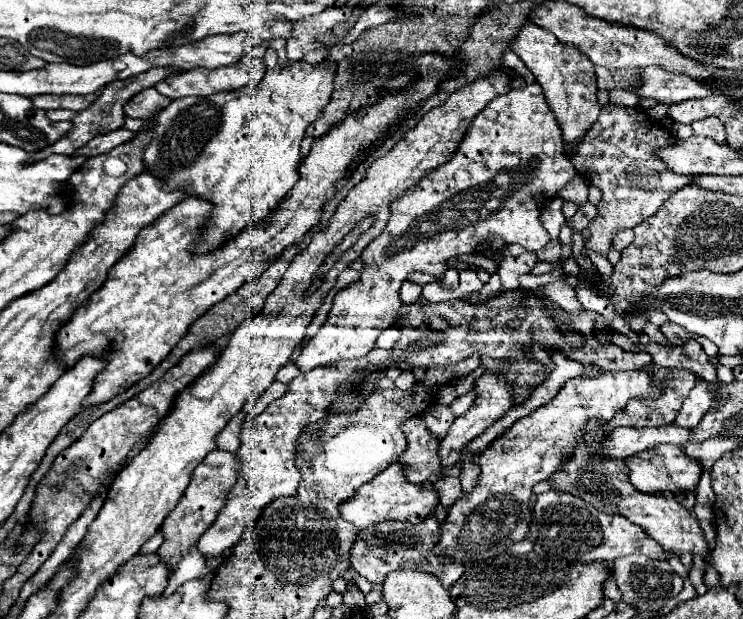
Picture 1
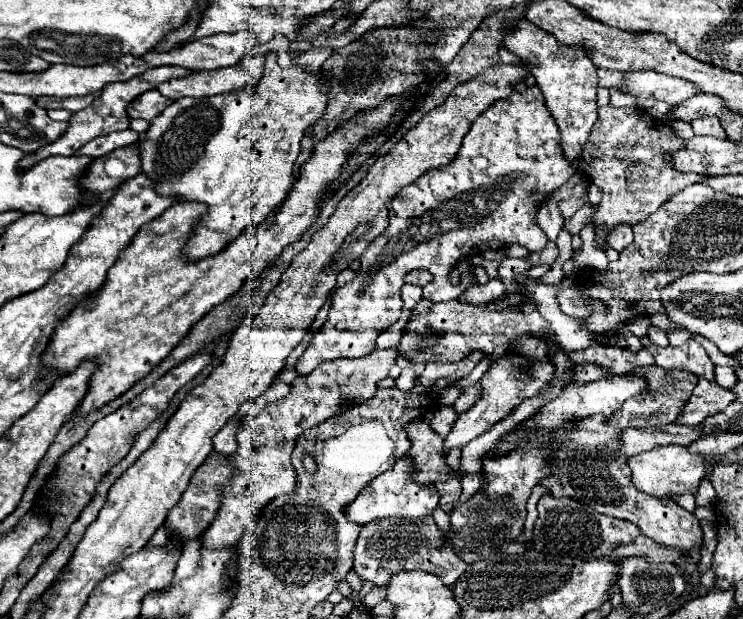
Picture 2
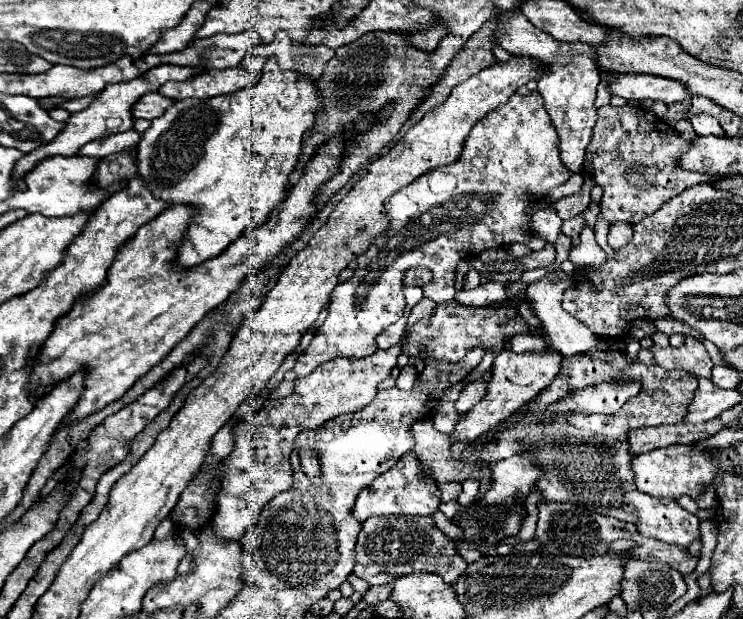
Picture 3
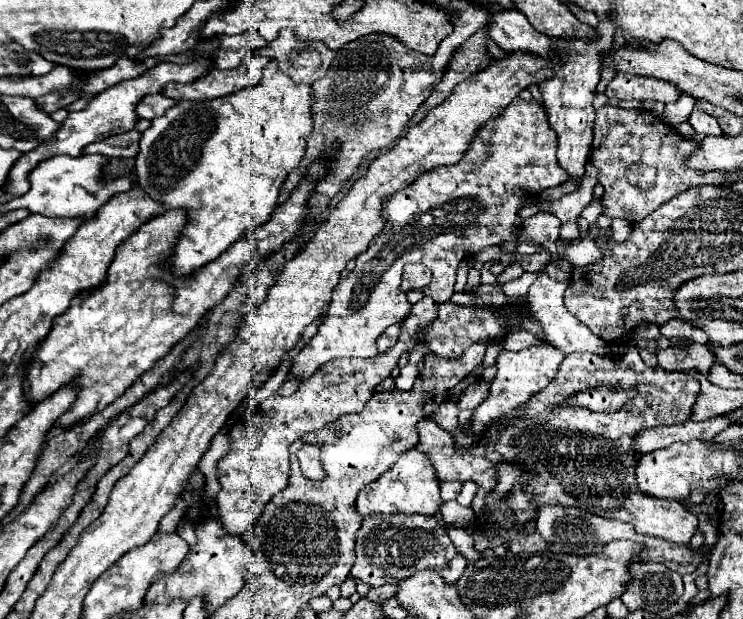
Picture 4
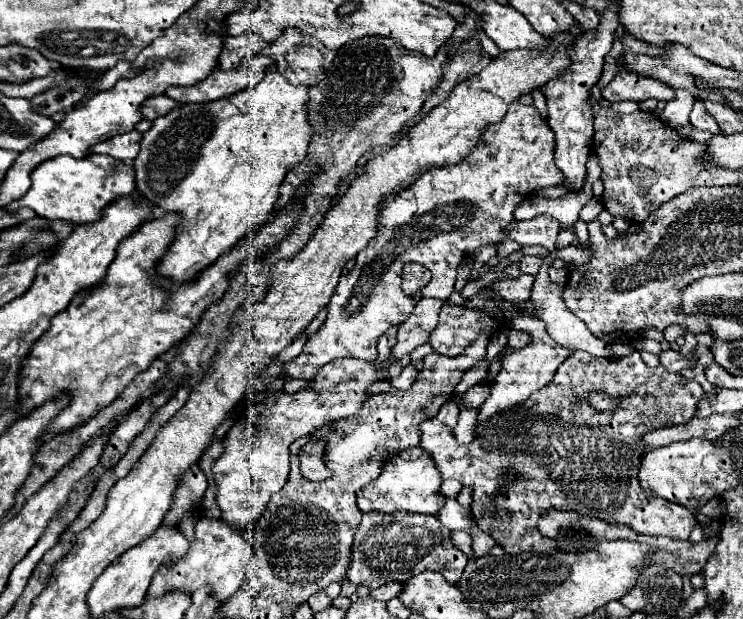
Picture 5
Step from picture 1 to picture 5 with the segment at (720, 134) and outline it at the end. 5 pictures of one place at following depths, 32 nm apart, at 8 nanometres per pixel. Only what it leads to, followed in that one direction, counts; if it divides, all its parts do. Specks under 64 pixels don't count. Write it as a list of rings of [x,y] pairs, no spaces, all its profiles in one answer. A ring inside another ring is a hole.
[[[696,100],[694,110],[692,110],[692,114],[690,114],[690,124],[692,124],[696,130],[706,130],[706,132],[710,132],[710,134],[720,134],[720,128],[718,128],[716,120],[704,110],[702,100]]]

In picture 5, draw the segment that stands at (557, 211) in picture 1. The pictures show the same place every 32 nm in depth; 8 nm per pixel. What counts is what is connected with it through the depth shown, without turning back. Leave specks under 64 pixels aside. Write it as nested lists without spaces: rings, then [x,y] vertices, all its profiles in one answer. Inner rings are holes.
[[[538,214],[532,220],[516,222],[508,228],[508,236],[518,244],[540,244],[550,254],[556,254],[556,236],[560,232],[560,222],[548,214]]]

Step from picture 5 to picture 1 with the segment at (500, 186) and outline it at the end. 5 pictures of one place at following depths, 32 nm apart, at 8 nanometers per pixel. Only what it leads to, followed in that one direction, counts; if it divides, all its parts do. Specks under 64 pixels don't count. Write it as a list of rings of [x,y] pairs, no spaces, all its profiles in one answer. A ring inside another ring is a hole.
[[[538,82],[526,84],[524,88],[512,88],[508,94],[492,100],[472,122],[470,132],[464,136],[460,148],[452,158],[430,172],[414,190],[406,192],[402,198],[390,204],[390,220],[380,236],[376,236],[362,252],[364,270],[356,284],[342,288],[334,296],[334,304],[328,312],[326,322],[320,332],[302,348],[296,360],[300,372],[332,364],[336,360],[352,360],[366,356],[374,346],[380,332],[396,320],[400,308],[400,286],[414,272],[430,274],[438,278],[446,270],[446,260],[458,254],[474,252],[498,252],[508,244],[520,244],[526,250],[540,252],[548,242],[548,232],[544,230],[540,216],[548,200],[552,200],[572,178],[576,170],[568,160],[562,144],[560,124],[550,110],[546,96]],[[438,282],[426,284],[424,286],[424,296],[430,302],[442,302],[442,300],[452,300],[452,298],[462,298],[460,290],[444,290],[442,286],[438,286]]]

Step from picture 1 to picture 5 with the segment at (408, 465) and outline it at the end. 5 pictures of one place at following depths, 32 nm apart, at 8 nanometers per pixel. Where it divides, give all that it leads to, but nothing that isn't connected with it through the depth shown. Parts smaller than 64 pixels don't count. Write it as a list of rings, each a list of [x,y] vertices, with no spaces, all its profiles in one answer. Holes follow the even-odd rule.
[[[638,350],[624,358],[596,358],[588,352],[574,352],[572,358],[564,360],[558,374],[548,386],[544,386],[544,390],[532,394],[530,400],[526,400],[524,404],[508,412],[500,412],[500,416],[494,416],[486,424],[480,424],[480,430],[474,434],[474,440],[470,444],[458,444],[452,430],[432,418],[420,422],[420,448],[424,448],[432,456],[442,480],[456,478],[464,486],[474,486],[474,502],[470,510],[476,518],[476,524],[492,534],[508,554],[552,552],[556,544],[542,538],[542,534],[536,530],[538,516],[548,508],[578,510],[580,514],[590,514],[608,522],[622,522],[628,524],[636,534],[688,540],[690,532],[698,524],[696,516],[680,504],[672,504],[664,498],[654,496],[648,490],[642,490],[638,484],[638,466],[642,460],[640,438],[654,428],[686,424],[696,414],[696,404],[700,398],[706,398],[706,394],[700,390],[700,384],[696,380],[688,380],[682,374],[672,374],[662,366],[646,366]],[[592,390],[604,390],[612,396],[624,396],[624,400],[614,412],[596,412],[588,404],[578,402],[578,394]],[[510,468],[520,472],[518,482],[510,484],[506,490],[498,490],[502,484],[502,472]],[[490,504],[498,506],[500,520],[494,520],[488,514]]]

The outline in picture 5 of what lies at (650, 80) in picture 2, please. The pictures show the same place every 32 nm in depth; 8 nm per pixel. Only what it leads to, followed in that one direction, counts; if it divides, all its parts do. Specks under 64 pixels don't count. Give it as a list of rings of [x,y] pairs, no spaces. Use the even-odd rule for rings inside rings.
[[[620,70],[616,74],[616,78],[602,90],[604,100],[608,102],[620,102],[620,100],[648,100],[648,98],[656,98],[662,102],[670,102],[674,96],[674,88],[668,86],[666,82],[660,82],[656,78],[648,78],[648,76],[640,76],[636,72],[628,72],[628,70]]]

